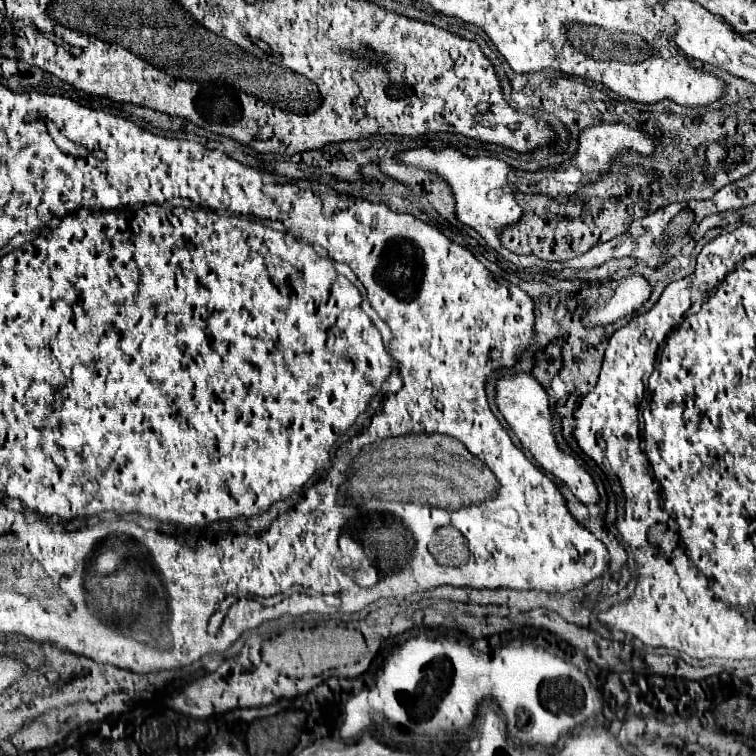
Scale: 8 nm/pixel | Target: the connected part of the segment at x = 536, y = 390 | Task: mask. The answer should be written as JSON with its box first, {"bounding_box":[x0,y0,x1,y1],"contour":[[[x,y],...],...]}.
{"bounding_box":[497,374,599,504],"contour":[[[515,374],[515,376],[503,376],[497,382],[497,406],[501,414],[505,416],[507,424],[511,426],[513,434],[521,440],[521,444],[531,450],[533,458],[553,476],[563,480],[569,490],[583,502],[583,504],[597,504],[599,502],[599,492],[593,482],[593,476],[577,462],[573,460],[571,454],[563,452],[555,440],[553,434],[553,414],[549,408],[549,396],[547,390],[537,382],[537,378],[529,374]]]}

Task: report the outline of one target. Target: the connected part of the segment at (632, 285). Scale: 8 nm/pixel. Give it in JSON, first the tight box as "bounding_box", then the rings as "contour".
{"bounding_box":[583,274,651,328],"contour":[[[639,274],[611,280],[609,286],[601,288],[595,304],[587,310],[583,322],[587,324],[587,328],[593,328],[595,324],[613,324],[615,320],[639,310],[649,296],[651,284]]]}

